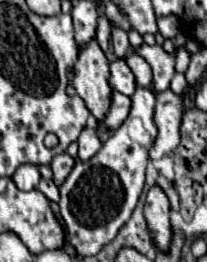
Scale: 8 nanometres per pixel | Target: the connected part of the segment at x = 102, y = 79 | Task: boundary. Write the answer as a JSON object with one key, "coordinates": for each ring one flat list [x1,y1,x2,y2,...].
{"coordinates":[[92,40,86,48,80,48,80,56,74,64,74,90,84,100,90,114,100,122,110,110,112,88,108,84,108,60,98,42]]}

